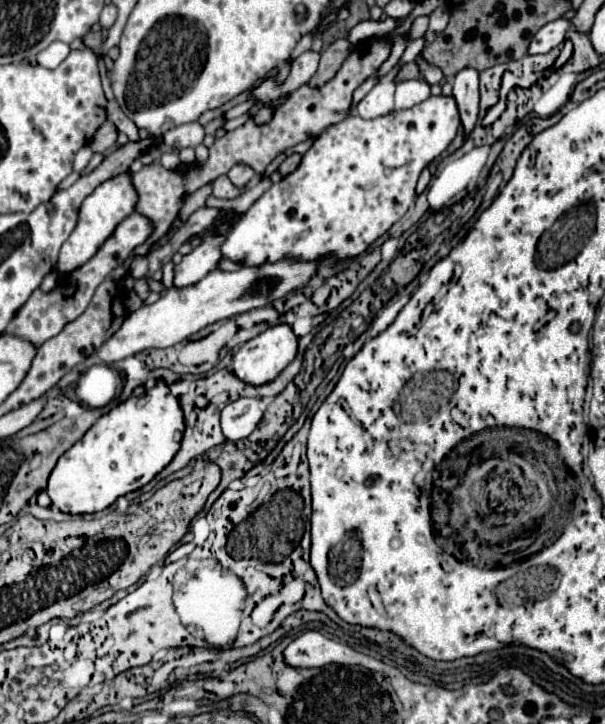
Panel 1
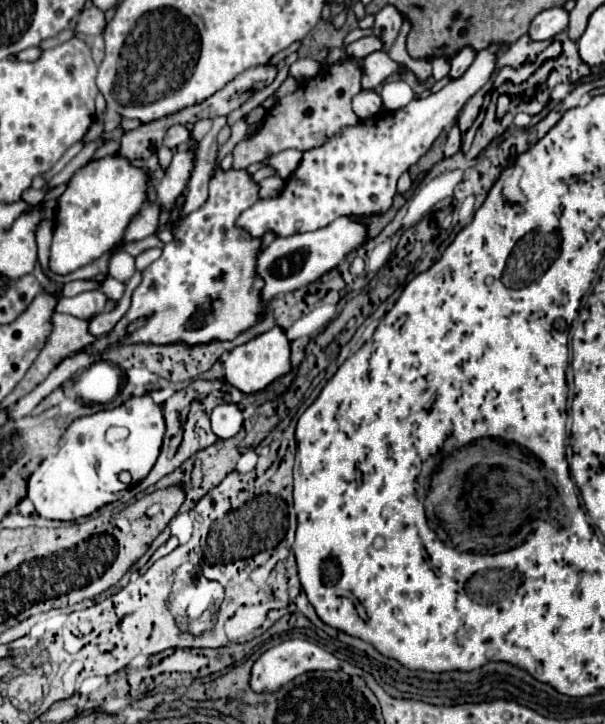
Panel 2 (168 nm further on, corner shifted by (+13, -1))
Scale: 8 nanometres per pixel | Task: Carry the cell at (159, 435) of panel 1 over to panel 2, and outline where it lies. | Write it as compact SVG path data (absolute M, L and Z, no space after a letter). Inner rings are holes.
M150 394L130 398L112 410L100 410L92 416L78 418L64 432L58 452L48 456L30 476L28 498L42 518L78 520L82 516L90 516L98 508L114 502L122 490L148 476L160 454L164 434L166 424L162 408L150 398ZM112 426L128 428L128 438L108 444L104 436Z

